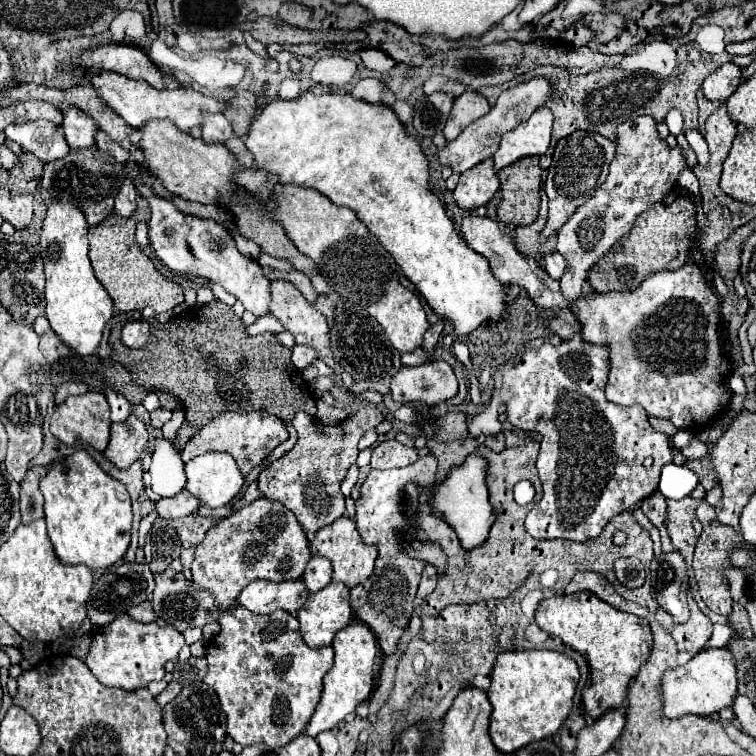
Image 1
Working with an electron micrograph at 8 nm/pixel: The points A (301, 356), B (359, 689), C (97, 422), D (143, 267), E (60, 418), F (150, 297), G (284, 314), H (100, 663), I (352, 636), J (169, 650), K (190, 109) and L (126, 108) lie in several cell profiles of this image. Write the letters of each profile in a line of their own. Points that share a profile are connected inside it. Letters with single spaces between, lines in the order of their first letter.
A
B I
C E
D F
G
H J
K L

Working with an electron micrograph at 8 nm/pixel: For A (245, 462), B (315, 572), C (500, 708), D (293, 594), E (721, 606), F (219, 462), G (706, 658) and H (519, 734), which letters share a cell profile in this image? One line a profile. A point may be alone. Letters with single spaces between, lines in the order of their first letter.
A
B
C H
D
E
F
G

